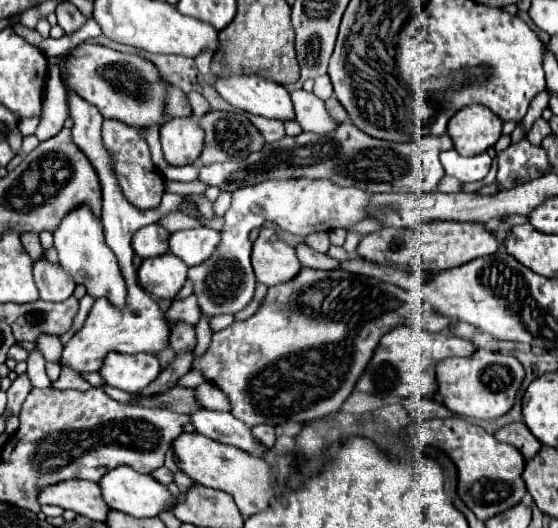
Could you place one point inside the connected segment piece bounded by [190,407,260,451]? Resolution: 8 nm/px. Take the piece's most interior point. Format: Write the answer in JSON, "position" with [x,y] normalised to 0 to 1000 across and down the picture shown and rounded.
{"position":[391,805]}

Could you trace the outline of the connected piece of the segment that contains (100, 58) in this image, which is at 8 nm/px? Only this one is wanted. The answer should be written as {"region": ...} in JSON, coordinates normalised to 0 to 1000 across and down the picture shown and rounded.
{"region":[[[158,81],[140,85],[129,93],[129,100],[122,108],[118,153],[122,153],[122,161],[129,161],[129,169],[136,169],[136,176],[143,176],[147,188],[172,199],[186,225],[204,225],[204,229],[226,233],[233,241],[244,241],[244,244],[276,241],[297,225],[297,153],[290,150],[280,123],[272,123],[269,116],[262,116],[258,108],[251,108],[244,100],[215,100],[197,89],[158,85]]]}

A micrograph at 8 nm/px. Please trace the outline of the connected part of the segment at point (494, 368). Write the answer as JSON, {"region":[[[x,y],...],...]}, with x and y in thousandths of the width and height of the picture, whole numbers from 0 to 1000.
{"region":[[[857,661],[846,676],[789,684],[789,691],[781,691],[781,718],[785,744],[810,782],[849,794],[892,794],[921,771],[925,744],[939,722],[939,695],[921,672]]]}

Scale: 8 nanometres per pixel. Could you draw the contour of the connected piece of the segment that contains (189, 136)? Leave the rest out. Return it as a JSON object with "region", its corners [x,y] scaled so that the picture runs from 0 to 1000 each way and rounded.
{"region":[[[348,222],[301,225],[287,244],[294,301],[305,313],[348,309],[366,275],[366,244]]]}

